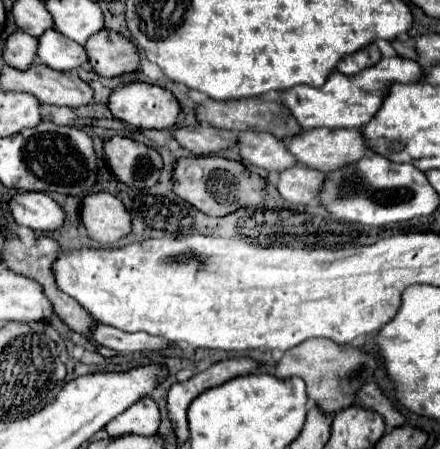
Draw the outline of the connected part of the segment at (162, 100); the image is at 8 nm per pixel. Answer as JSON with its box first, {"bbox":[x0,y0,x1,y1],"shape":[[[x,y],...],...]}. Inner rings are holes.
{"bbox":[107,81,179,129],"shape":[[[139,81],[115,87],[109,95],[107,107],[115,119],[125,121],[137,129],[169,129],[175,125],[177,111],[179,111],[177,99],[167,89],[149,83],[139,83]]]}

